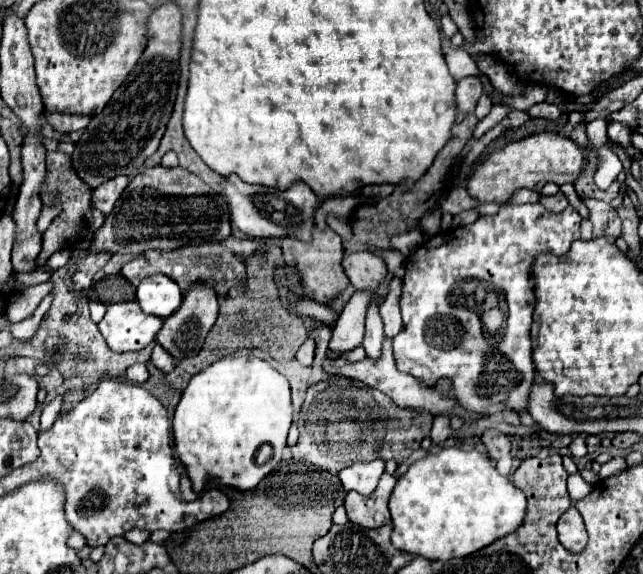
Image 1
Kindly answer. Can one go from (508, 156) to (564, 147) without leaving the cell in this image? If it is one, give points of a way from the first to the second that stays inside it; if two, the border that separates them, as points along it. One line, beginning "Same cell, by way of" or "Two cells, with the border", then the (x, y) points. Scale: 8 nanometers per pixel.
Same cell, by way of (535, 147)

